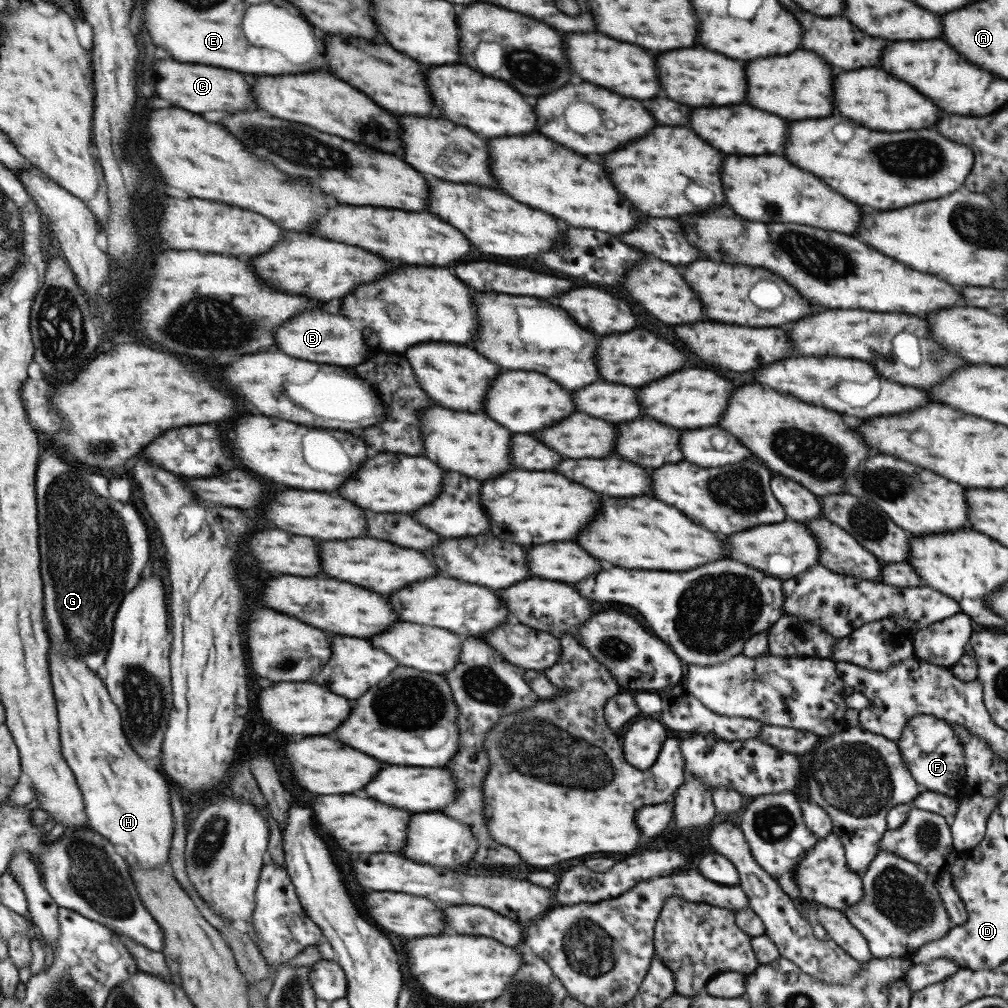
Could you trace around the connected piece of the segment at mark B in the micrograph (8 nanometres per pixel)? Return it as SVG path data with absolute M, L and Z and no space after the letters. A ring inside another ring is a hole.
M325 309L307 310L305 314L291 318L291 322L285 322L285 326L277 330L275 340L279 350L283 350L285 354L319 364L357 366L369 354L369 348L365 346L361 332L355 330L347 318L333 316L325 312Z

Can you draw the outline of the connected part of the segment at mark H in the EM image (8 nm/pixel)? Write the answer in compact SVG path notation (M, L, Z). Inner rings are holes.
M51 642L50 671L54 693L58 699L62 752L74 770L86 800L86 811L90 818L89 828L108 838L128 859L137 860L148 869L166 867L169 865L167 858L171 852L171 840L175 832L170 781L157 762L145 759L131 747L130 739L124 730L120 708L110 695L102 675L91 670L85 659L77 655L60 653Z

